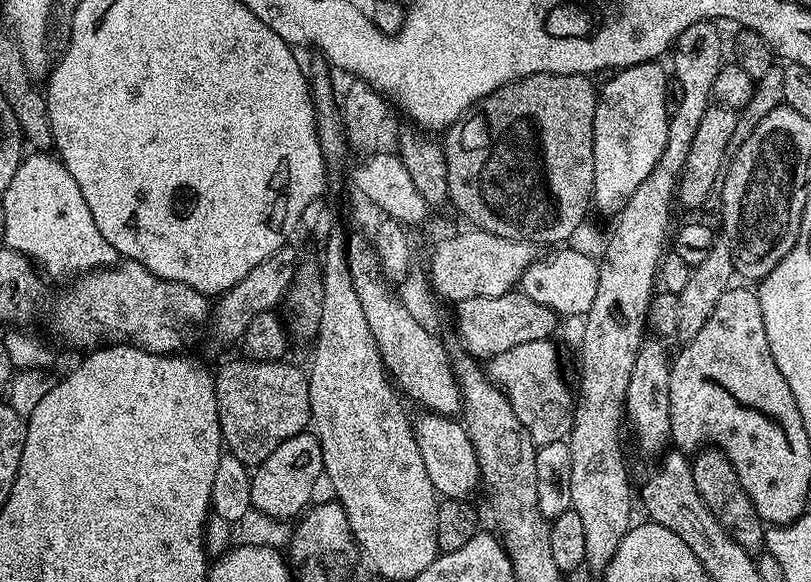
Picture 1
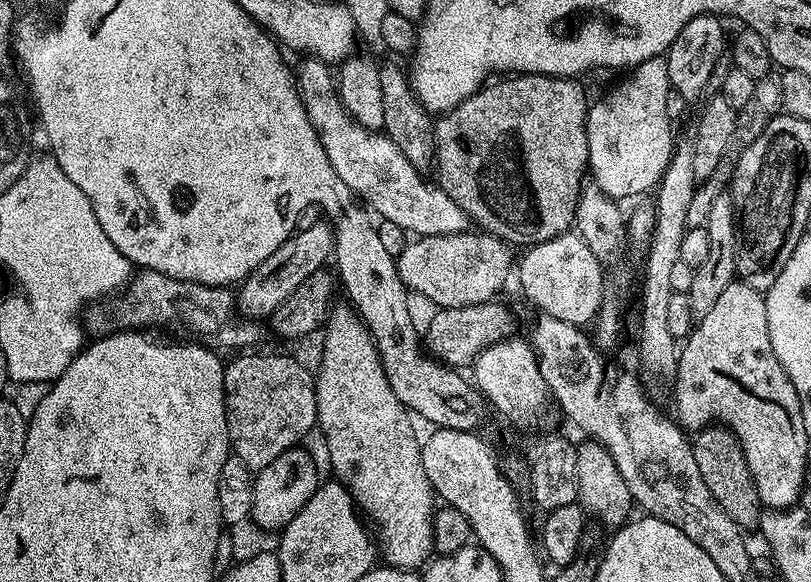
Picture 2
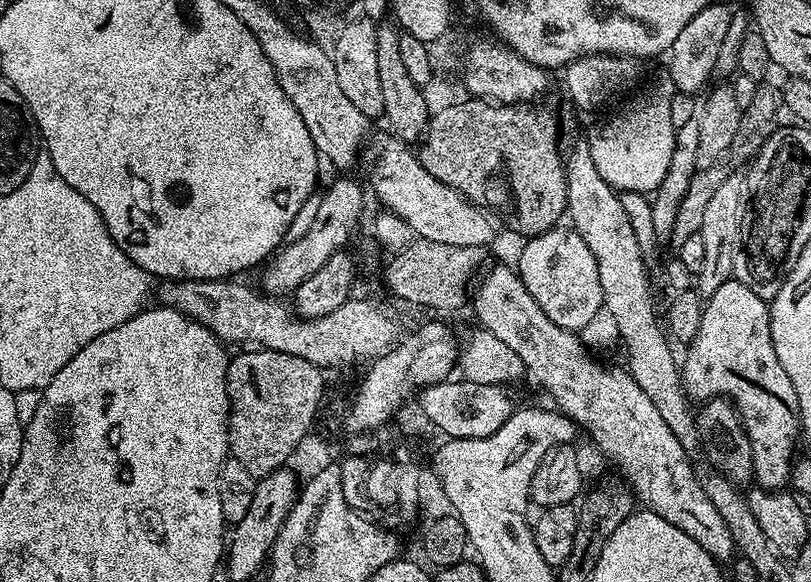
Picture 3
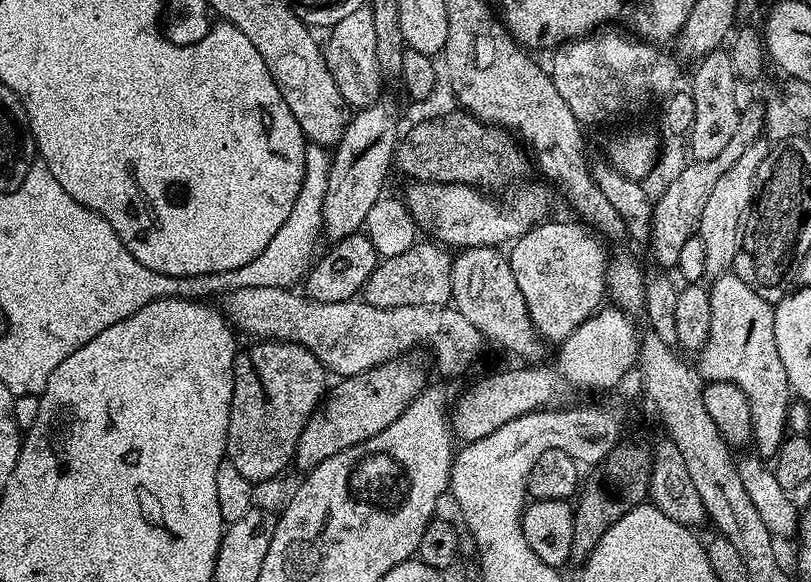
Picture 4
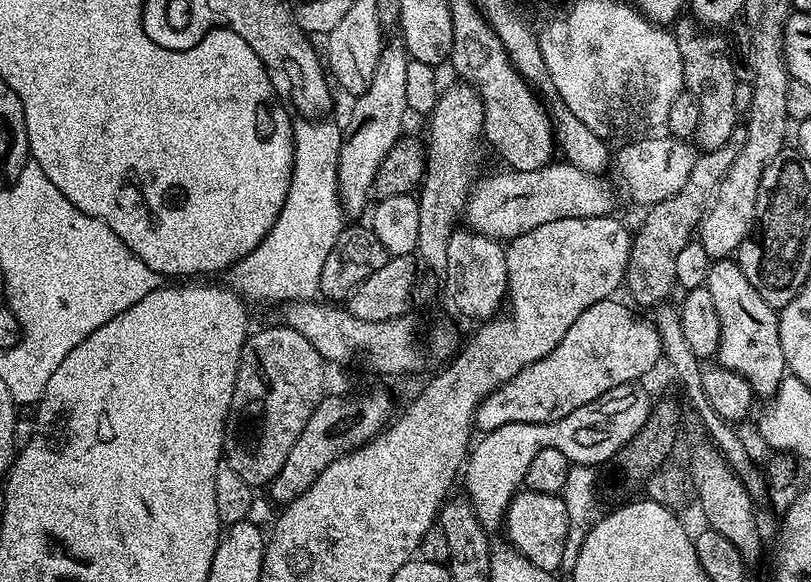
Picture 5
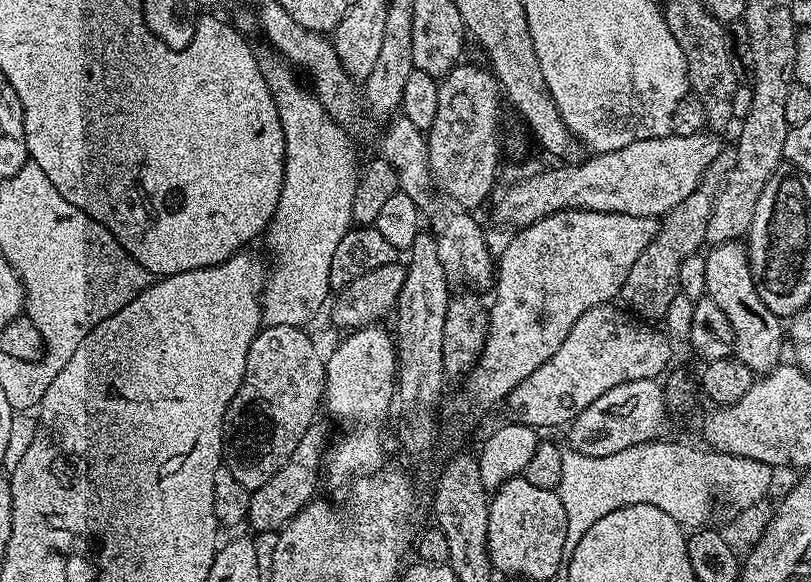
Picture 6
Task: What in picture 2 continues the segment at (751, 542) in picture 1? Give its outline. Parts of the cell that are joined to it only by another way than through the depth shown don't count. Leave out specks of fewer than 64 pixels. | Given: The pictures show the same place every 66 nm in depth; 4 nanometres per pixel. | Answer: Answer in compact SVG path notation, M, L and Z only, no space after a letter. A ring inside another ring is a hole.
M715 423L701 428L691 437L691 441L694 462L702 474L702 482L706 482L706 490L710 490L718 506L722 506L722 510L741 530L759 529L762 505L752 475L746 466L746 454L742 454L742 446L736 435L724 425Z

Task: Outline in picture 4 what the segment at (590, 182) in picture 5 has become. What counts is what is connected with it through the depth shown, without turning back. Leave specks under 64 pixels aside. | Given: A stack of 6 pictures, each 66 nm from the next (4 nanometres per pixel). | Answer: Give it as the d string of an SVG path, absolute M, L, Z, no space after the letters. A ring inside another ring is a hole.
M412 182L407 185L408 193L402 200L417 225L421 229L429 228L437 236L433 237L449 249L500 248L504 243L507 245L516 241L547 217L544 215L547 214L548 203L552 200L547 186L528 183L513 187L505 200L495 200L492 197L495 195L472 188L469 184Z

